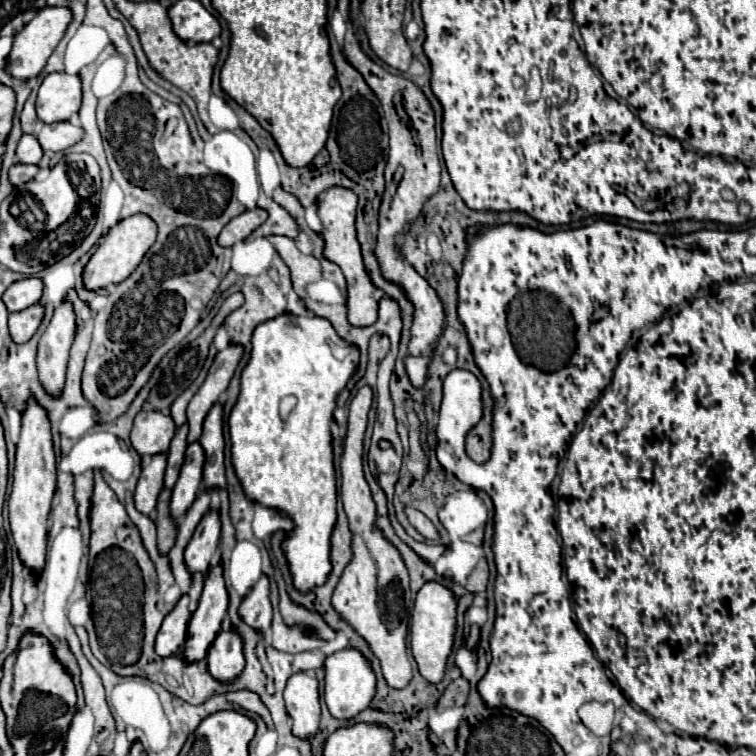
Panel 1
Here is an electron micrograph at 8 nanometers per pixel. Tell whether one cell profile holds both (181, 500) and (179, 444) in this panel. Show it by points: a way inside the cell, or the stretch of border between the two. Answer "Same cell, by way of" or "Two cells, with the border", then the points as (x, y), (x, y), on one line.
Two cells, with the border (172, 489), (175, 487), (175, 484), (179, 479), (181, 468), (183, 467), (185, 461), (185, 454), (187, 451), (188, 443)

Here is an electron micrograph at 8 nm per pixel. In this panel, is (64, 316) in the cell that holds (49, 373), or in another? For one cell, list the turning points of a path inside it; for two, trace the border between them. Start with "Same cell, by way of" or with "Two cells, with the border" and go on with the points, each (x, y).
Same cell, by way of (64, 345)

